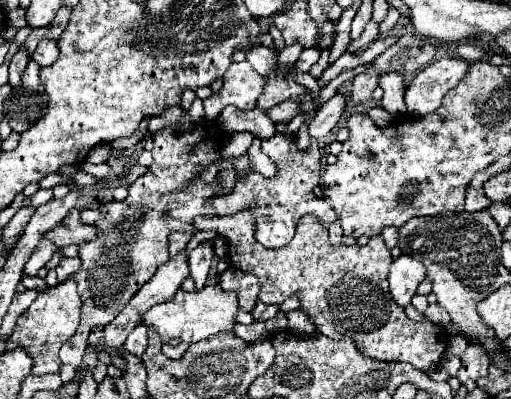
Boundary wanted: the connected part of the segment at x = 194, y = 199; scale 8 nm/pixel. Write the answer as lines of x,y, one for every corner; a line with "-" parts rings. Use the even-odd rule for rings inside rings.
249,61
231,63
223,75
221,91
203,101
205,113
201,121
191,121
189,113
185,113
179,123
153,133
155,145
151,149
153,163
149,165
149,171
129,187
129,195
123,201
103,199
99,203
101,219
95,221
99,235
93,241
79,245
79,257
83,263
75,273
75,279
83,301
81,323
77,333
61,347
63,364
77,368
82,362
91,329
115,319
127,301
151,279
151,275
155,275
157,267
169,261
169,233
173,229
163,221
163,215
171,215
189,225
193,225
195,217
217,217
217,211
211,211
207,199
211,199
211,195
223,195
223,191
233,191
235,187
235,167
231,159
219,163
219,175
213,183
201,179
201,171
221,159
221,141
227,139
225,131
219,127
219,117
227,105
245,111
255,109
263,87
265,77
257,75

